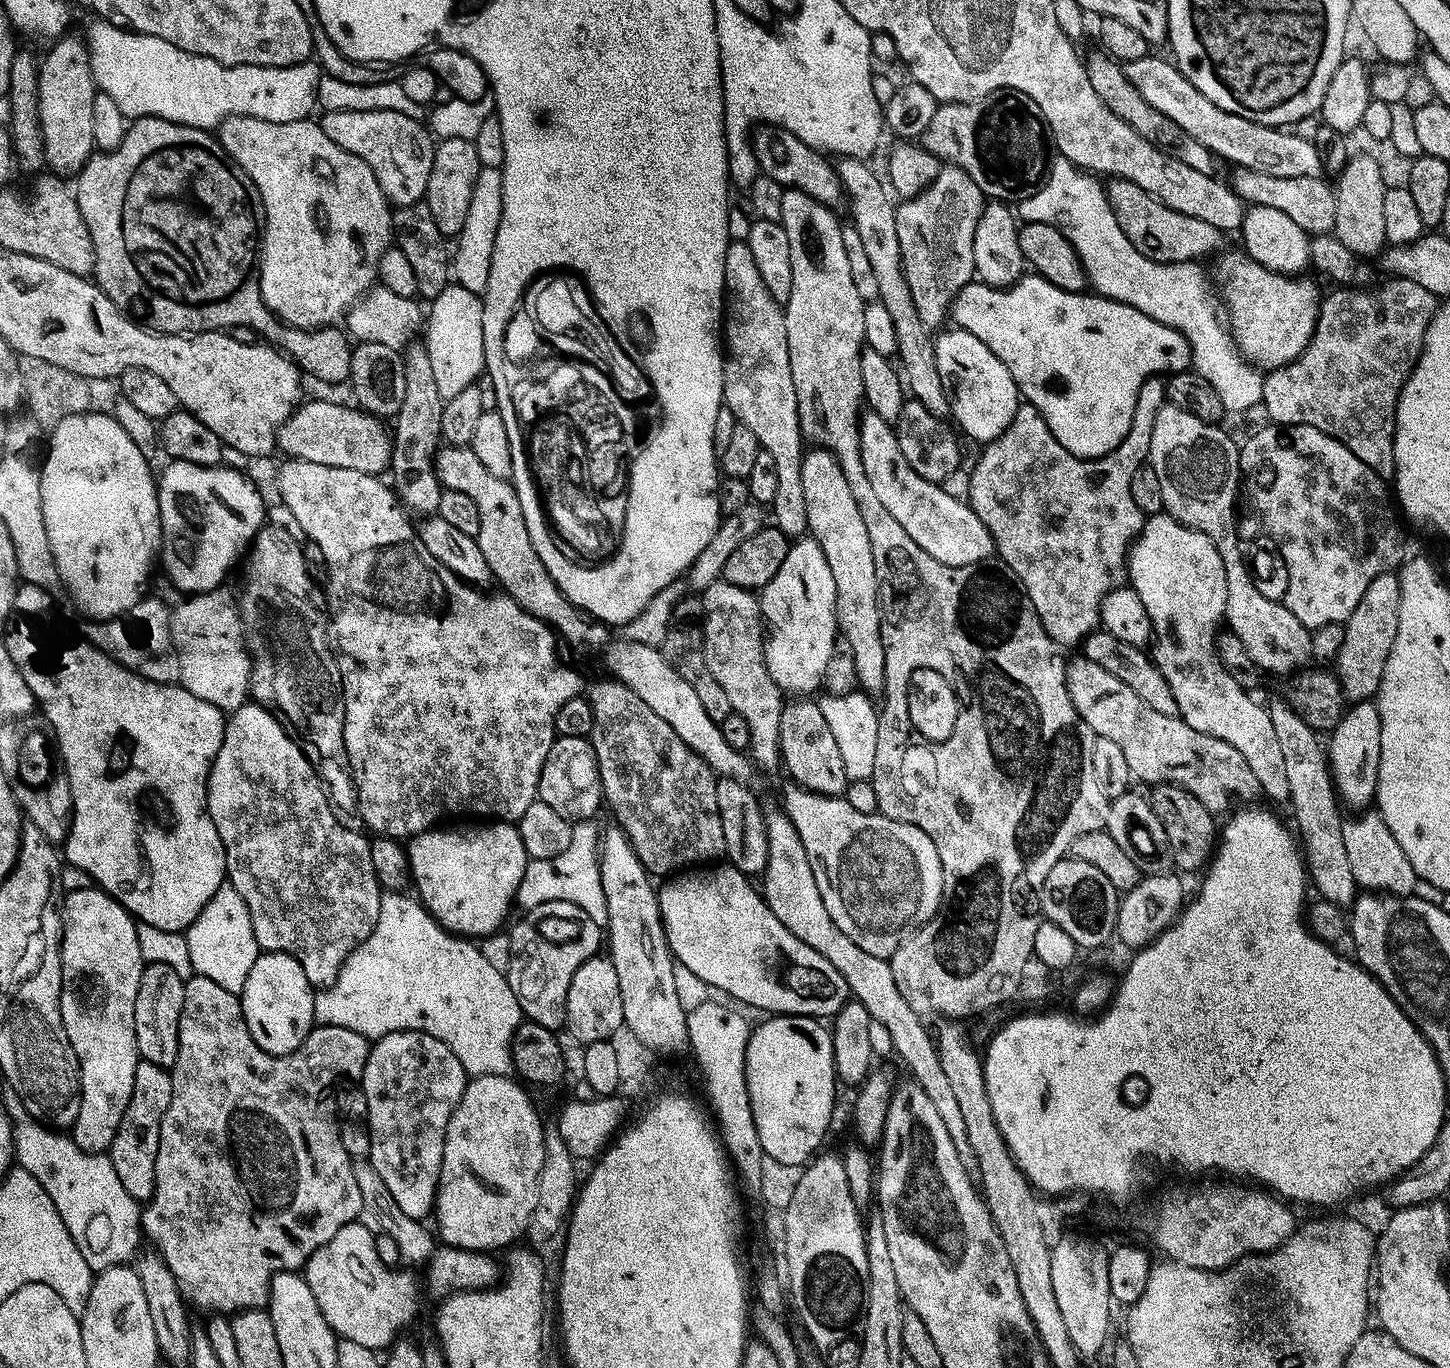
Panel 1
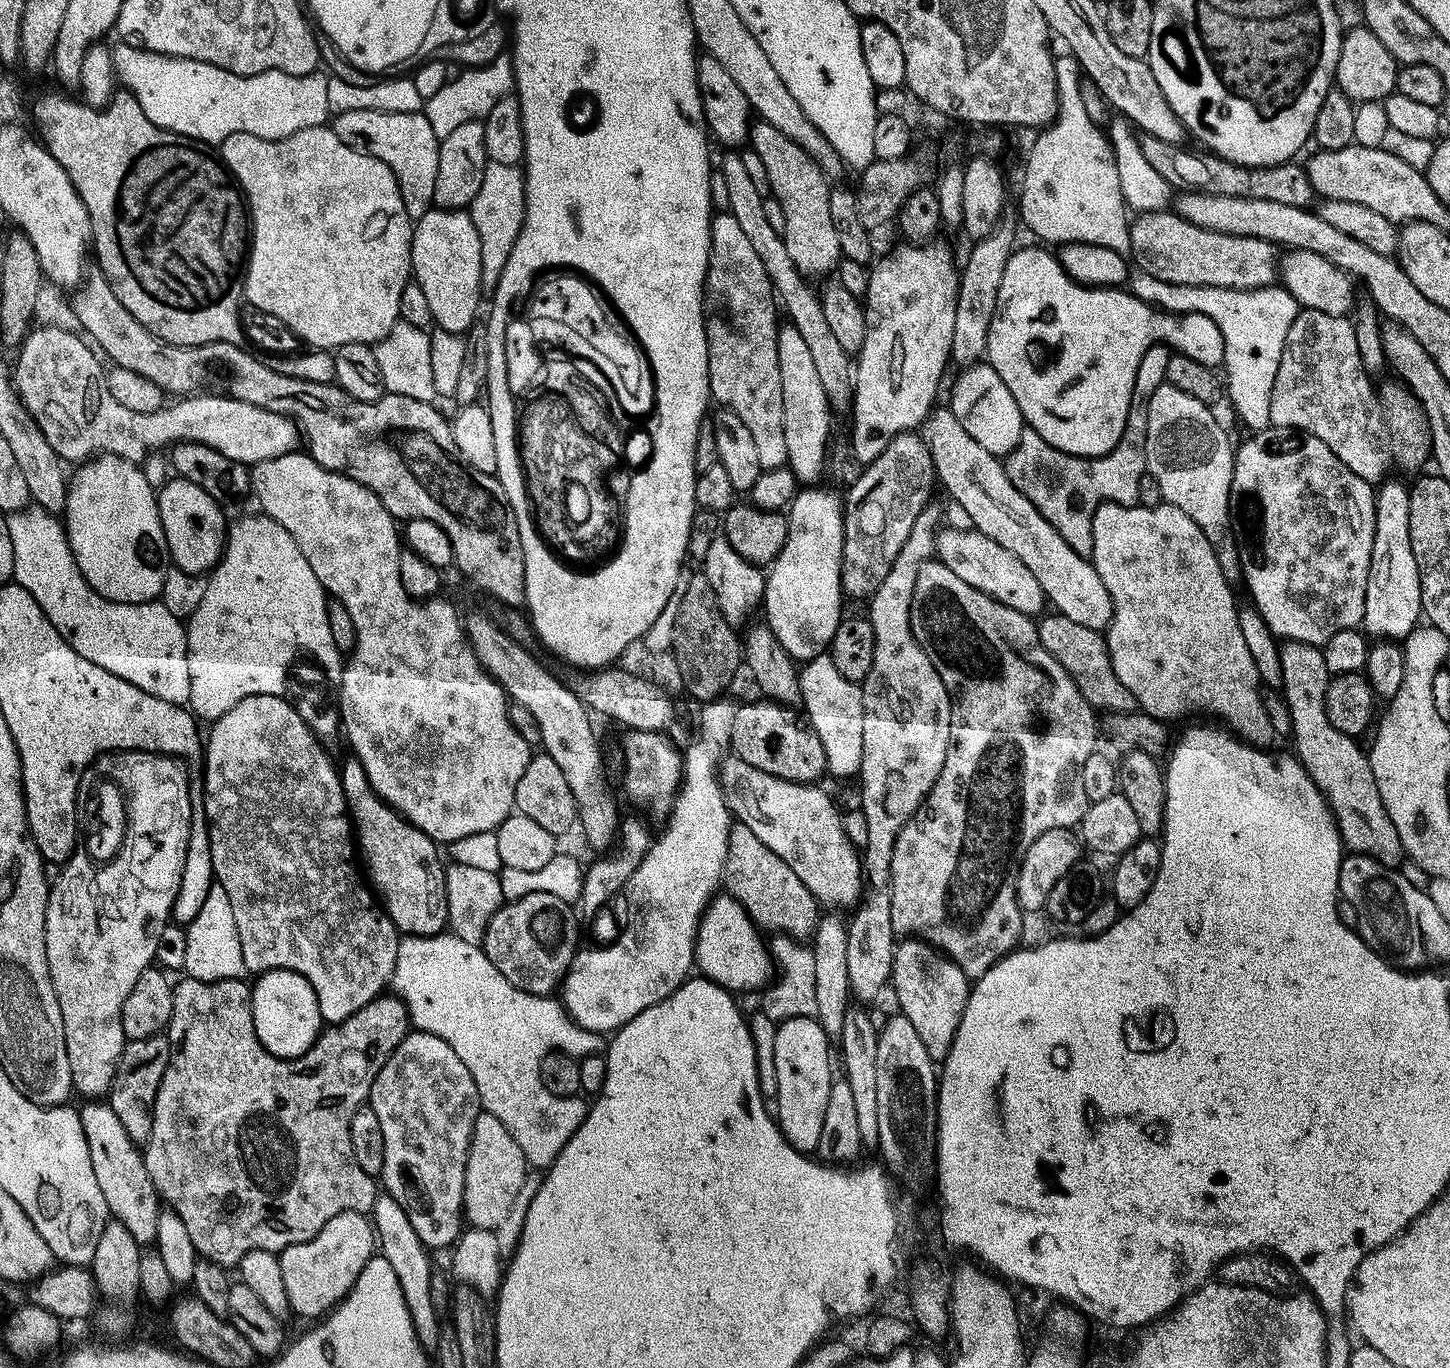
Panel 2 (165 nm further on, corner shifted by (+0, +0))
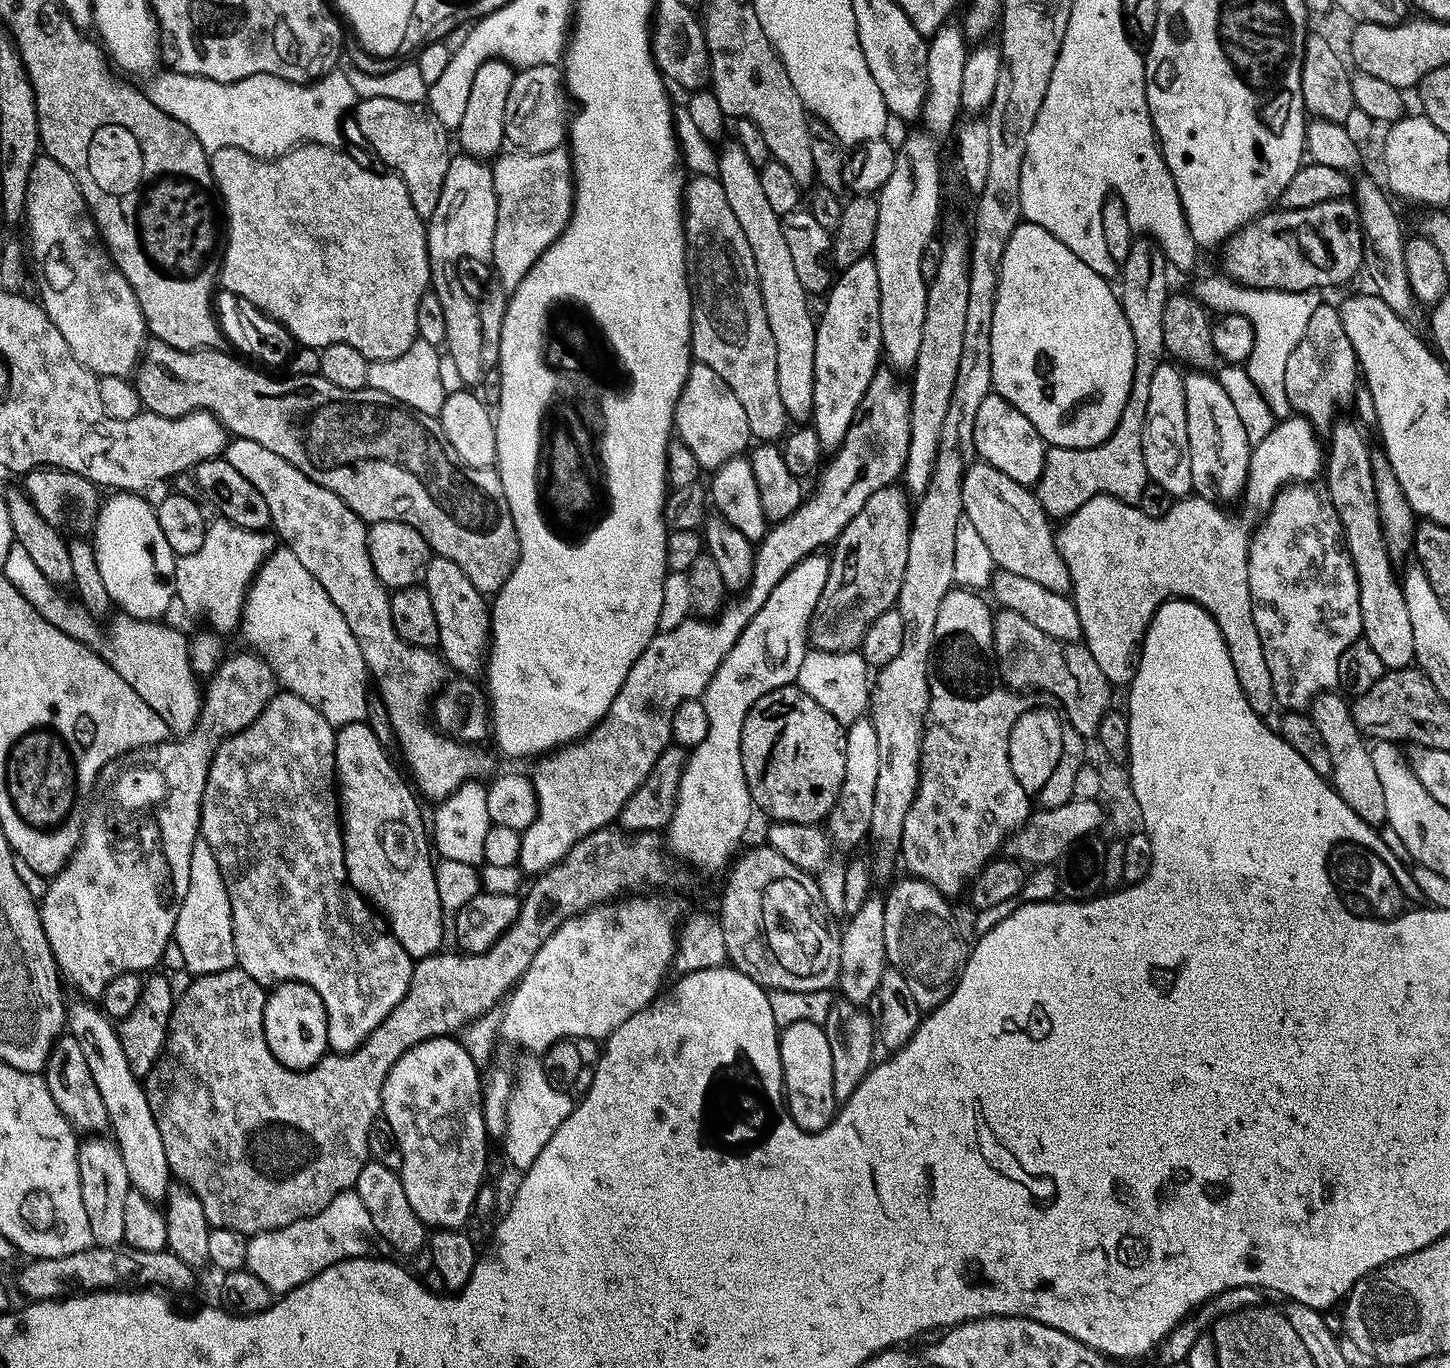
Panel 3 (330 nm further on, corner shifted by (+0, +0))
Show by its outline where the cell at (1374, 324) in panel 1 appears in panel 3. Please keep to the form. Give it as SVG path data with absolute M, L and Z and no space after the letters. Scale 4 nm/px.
M1321 302L1311 312L1302 338L1287 356L1285 383L1289 407L1320 432L1331 429L1338 406L1353 401L1358 387L1358 365L1342 327L1339 309L1334 304Z

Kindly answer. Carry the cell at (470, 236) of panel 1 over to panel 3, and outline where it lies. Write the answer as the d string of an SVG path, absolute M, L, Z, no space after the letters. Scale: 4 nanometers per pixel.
M563 147L546 154L504 150L491 165L498 202L498 222L494 226L491 267L496 267L499 287L509 294L526 278L530 266L564 233L572 216L574 177L572 161Z

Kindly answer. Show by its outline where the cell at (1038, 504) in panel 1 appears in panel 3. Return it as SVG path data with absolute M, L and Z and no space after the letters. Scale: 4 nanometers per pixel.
M1136 238L1124 256L1124 266L1118 272L1118 295L1120 305L1126 314L1126 322L1130 326L1130 334L1134 338L1134 370L1132 371L1132 385L1130 394L1126 398L1126 406L1122 410L1122 418L1118 426L1110 434L1110 438L1103 440L1098 446L1088 448L1049 447L1045 451L1043 472L1037 480L1035 493L1043 510L1054 520L1063 520L1078 510L1078 507L1090 502L1095 496L1112 496L1127 504L1136 504L1143 494L1144 487L1149 487L1148 472L1145 470L1145 456L1142 450L1146 422L1146 405L1150 403L1150 378L1154 378L1154 370L1165 363L1166 353L1162 338L1162 310L1166 310L1166 302L1170 295L1168 289L1169 265L1164 259L1163 250L1150 238Z

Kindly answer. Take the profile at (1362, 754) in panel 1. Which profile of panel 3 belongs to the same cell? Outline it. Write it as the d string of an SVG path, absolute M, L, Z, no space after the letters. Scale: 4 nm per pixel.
M1337 419L1328 437L1330 446L1324 468L1324 484L1343 527L1345 547L1359 582L1362 638L1373 647L1385 669L1407 668L1415 661L1414 630L1411 629L1403 587L1397 575L1396 578L1394 576L1394 562L1383 540L1371 470L1371 447L1368 448L1361 430L1350 420Z

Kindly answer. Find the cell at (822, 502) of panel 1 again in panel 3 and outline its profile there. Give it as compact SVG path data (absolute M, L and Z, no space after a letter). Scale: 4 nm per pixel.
M730 142L718 152L718 179L722 190L726 190L726 202L730 202L730 210L734 210L734 218L738 218L738 226L742 226L742 234L746 234L746 243L750 246L750 254L754 254L754 266L760 279L762 290L762 306L766 310L766 322L770 322L770 334L774 334L774 350L778 353L778 394L782 397L782 406L786 410L789 421L804 422L812 415L814 402L814 342L816 341L816 320L814 312L808 309L810 293L804 289L798 279L790 249L786 247L786 237L782 234L781 216L770 206L766 193L762 191L762 182L758 169L750 162L746 152L737 142Z

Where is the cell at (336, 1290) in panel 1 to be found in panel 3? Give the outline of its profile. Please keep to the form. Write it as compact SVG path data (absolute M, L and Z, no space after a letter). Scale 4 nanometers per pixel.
M349 1190L338 1194L326 1210L314 1214L310 1218L302 1218L285 1228L279 1228L273 1232L258 1232L248 1241L248 1258L246 1261L247 1271L252 1272L273 1294L283 1294L302 1286L304 1282L310 1282L318 1274L330 1266L334 1266L343 1260L356 1260L359 1256L369 1255L374 1244L374 1222L370 1222L370 1213L366 1211L366 1206L362 1203L362 1198L354 1190Z

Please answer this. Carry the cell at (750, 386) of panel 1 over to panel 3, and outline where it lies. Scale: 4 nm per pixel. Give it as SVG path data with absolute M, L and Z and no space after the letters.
M693 175L686 184L684 218L684 262L688 270L688 286L692 289L692 355L695 363L710 366L726 386L742 402L746 422L750 422L753 437L760 442L776 442L785 435L790 421L778 394L778 353L774 350L774 334L770 334L770 322L766 322L766 310L762 306L760 279L754 266L754 254L746 243L746 234L726 202L726 190L722 190L716 176Z

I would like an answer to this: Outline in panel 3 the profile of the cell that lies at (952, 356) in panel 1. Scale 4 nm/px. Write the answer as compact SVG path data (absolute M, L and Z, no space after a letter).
M990 394L982 398L982 404L978 406L978 414L974 417L974 446L976 456L983 463L1002 470L1009 478L1019 484L1035 485L1044 468L1044 456L1046 445L1044 440L1030 426L1030 418L1022 414L1006 398Z

